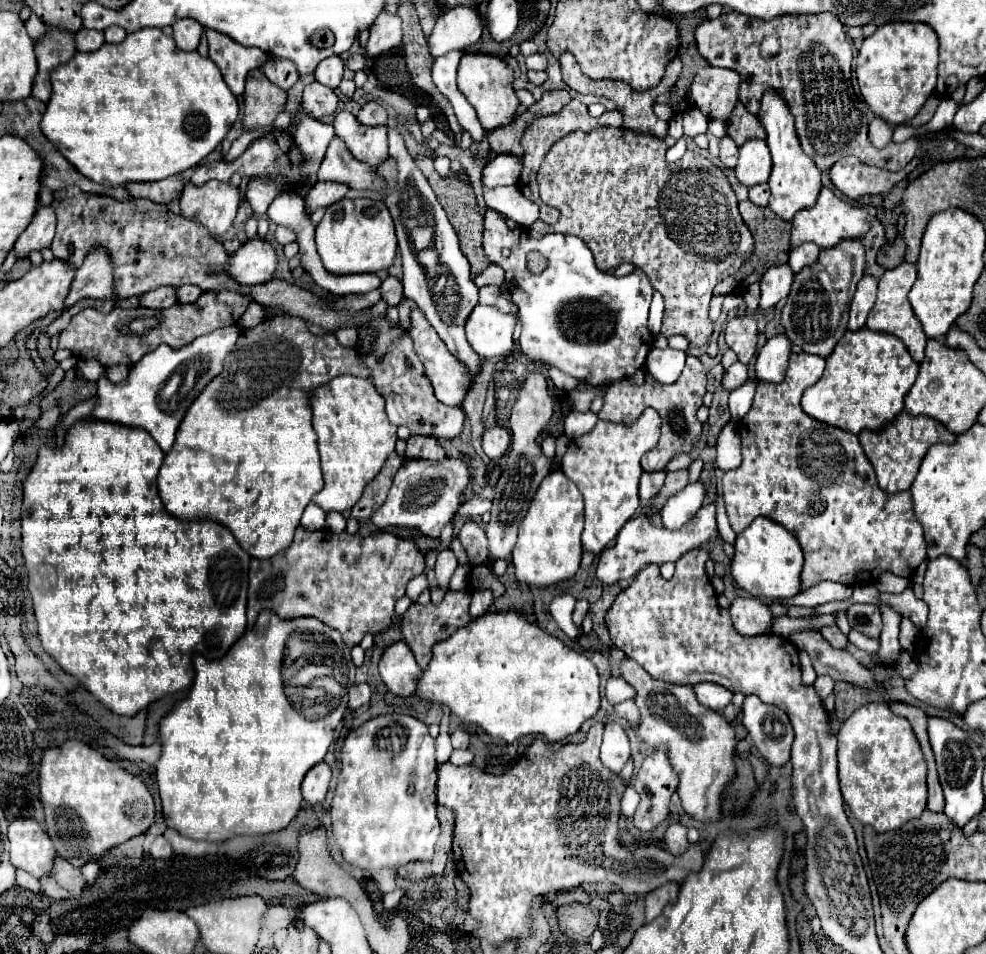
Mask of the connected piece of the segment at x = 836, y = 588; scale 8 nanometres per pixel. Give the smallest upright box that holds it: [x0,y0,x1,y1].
[780,581,853,607]

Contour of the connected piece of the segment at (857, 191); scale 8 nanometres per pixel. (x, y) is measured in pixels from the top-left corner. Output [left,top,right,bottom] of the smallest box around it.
[829,152,926,199]

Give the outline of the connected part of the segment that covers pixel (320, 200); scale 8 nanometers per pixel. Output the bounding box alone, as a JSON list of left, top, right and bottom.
[305,181,349,213]

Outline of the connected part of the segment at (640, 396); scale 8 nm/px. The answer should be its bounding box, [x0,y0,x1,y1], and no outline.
[599,355,707,473]

